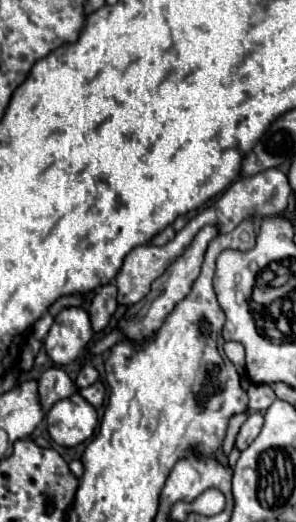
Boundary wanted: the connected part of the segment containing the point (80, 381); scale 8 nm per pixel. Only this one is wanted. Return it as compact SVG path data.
M85 365L81 371L79 371L79 377L77 377L77 387L85 387L85 385L93 385L95 381L99 379L99 373L93 365Z

